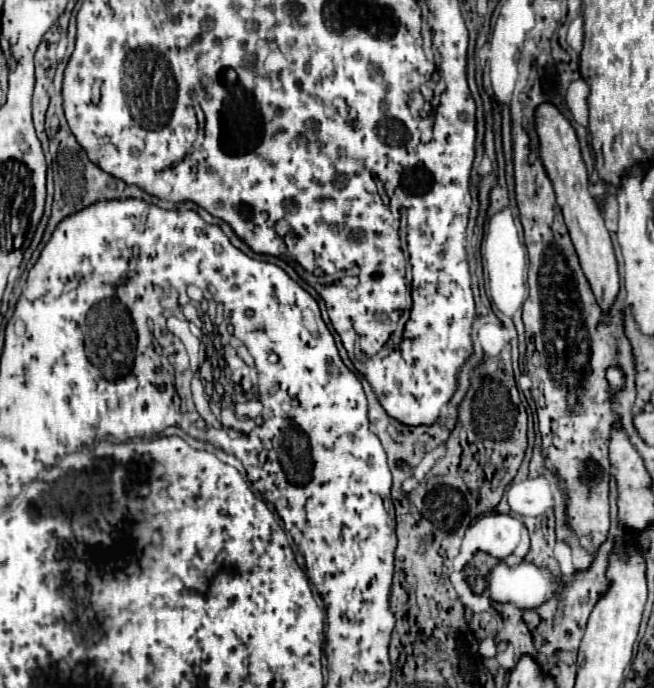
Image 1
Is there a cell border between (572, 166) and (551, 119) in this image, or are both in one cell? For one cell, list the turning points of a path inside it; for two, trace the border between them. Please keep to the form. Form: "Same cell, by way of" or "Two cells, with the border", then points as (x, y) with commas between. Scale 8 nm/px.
Same cell, by way of (571, 167), (562, 158)

